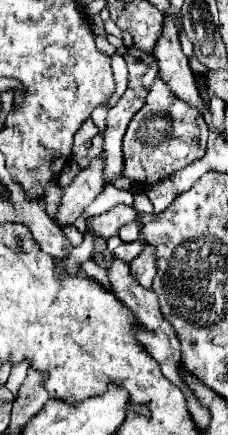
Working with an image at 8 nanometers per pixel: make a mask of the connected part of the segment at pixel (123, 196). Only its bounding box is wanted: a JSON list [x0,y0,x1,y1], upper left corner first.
[73,184,134,232]

